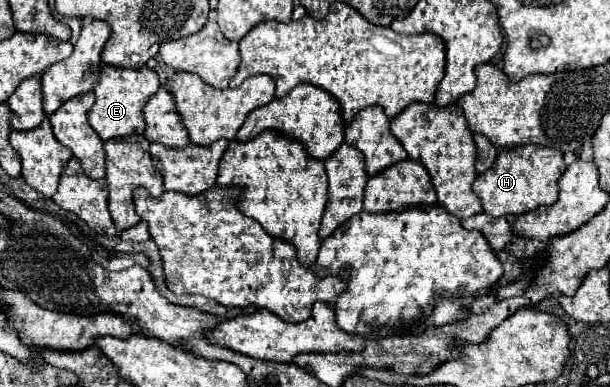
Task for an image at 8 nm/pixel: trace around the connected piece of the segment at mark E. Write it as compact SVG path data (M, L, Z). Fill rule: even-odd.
M112 65L104 67L98 79L98 85L94 87L96 103L88 113L88 121L92 129L104 141L114 137L124 137L124 135L142 135L146 129L142 107L158 91L158 87L160 87L158 75L148 67L142 67L142 69L124 69L124 67L112 67Z

